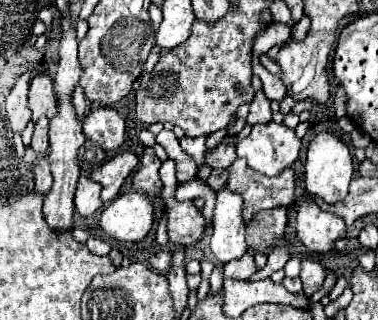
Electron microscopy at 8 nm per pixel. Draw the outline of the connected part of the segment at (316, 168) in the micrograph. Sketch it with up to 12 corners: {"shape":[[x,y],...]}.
{"shape":[[331,133],[309,143],[307,193],[327,203],[347,195],[349,147]]}

